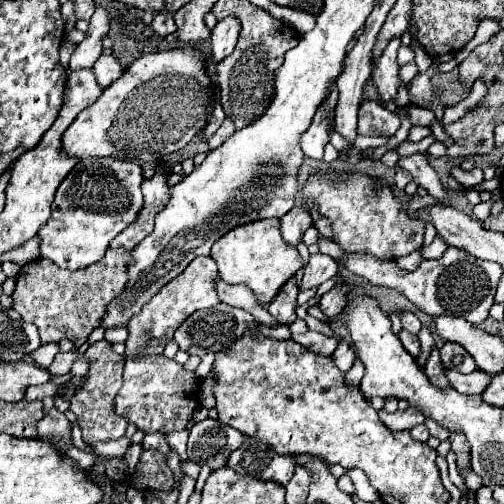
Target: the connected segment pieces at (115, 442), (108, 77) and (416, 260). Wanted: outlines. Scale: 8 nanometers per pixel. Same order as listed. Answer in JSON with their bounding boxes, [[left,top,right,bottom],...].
[[90,437,130,459],[92,55,122,87],[396,249,422,271]]

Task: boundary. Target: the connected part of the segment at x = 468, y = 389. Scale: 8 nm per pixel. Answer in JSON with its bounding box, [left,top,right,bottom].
[446,371,492,395]

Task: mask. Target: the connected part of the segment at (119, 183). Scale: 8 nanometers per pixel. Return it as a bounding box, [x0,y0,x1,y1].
[40,157,142,269]

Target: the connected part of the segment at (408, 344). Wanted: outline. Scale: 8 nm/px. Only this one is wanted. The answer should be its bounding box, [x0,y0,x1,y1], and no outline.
[398,331,420,357]

